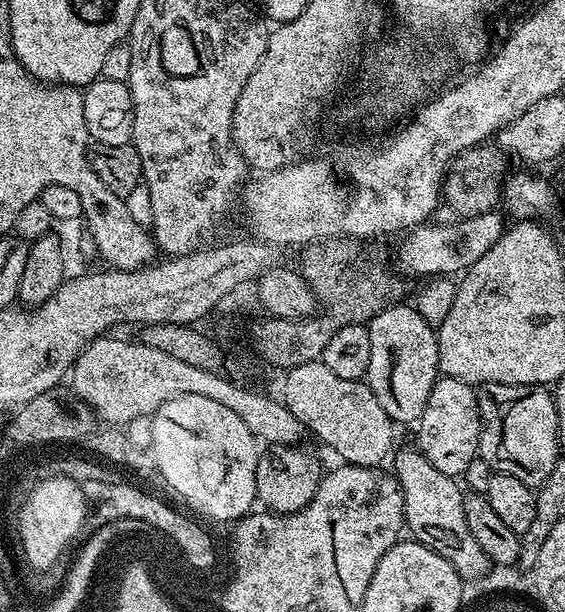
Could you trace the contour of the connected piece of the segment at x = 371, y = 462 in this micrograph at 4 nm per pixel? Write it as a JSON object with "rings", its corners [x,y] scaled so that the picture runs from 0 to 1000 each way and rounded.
{"rings":[[[568,590],[533,595],[533,598],[513,601],[506,606],[501,624],[501,645],[497,654],[519,680],[540,696],[545,708],[554,708],[575,725],[579,725],[609,757],[625,761],[662,766],[673,763],[673,757],[690,747],[696,729],[696,701],[699,691],[678,672],[664,644],[657,641],[651,626],[642,621],[625,623],[602,619],[600,614],[579,601]]]}

